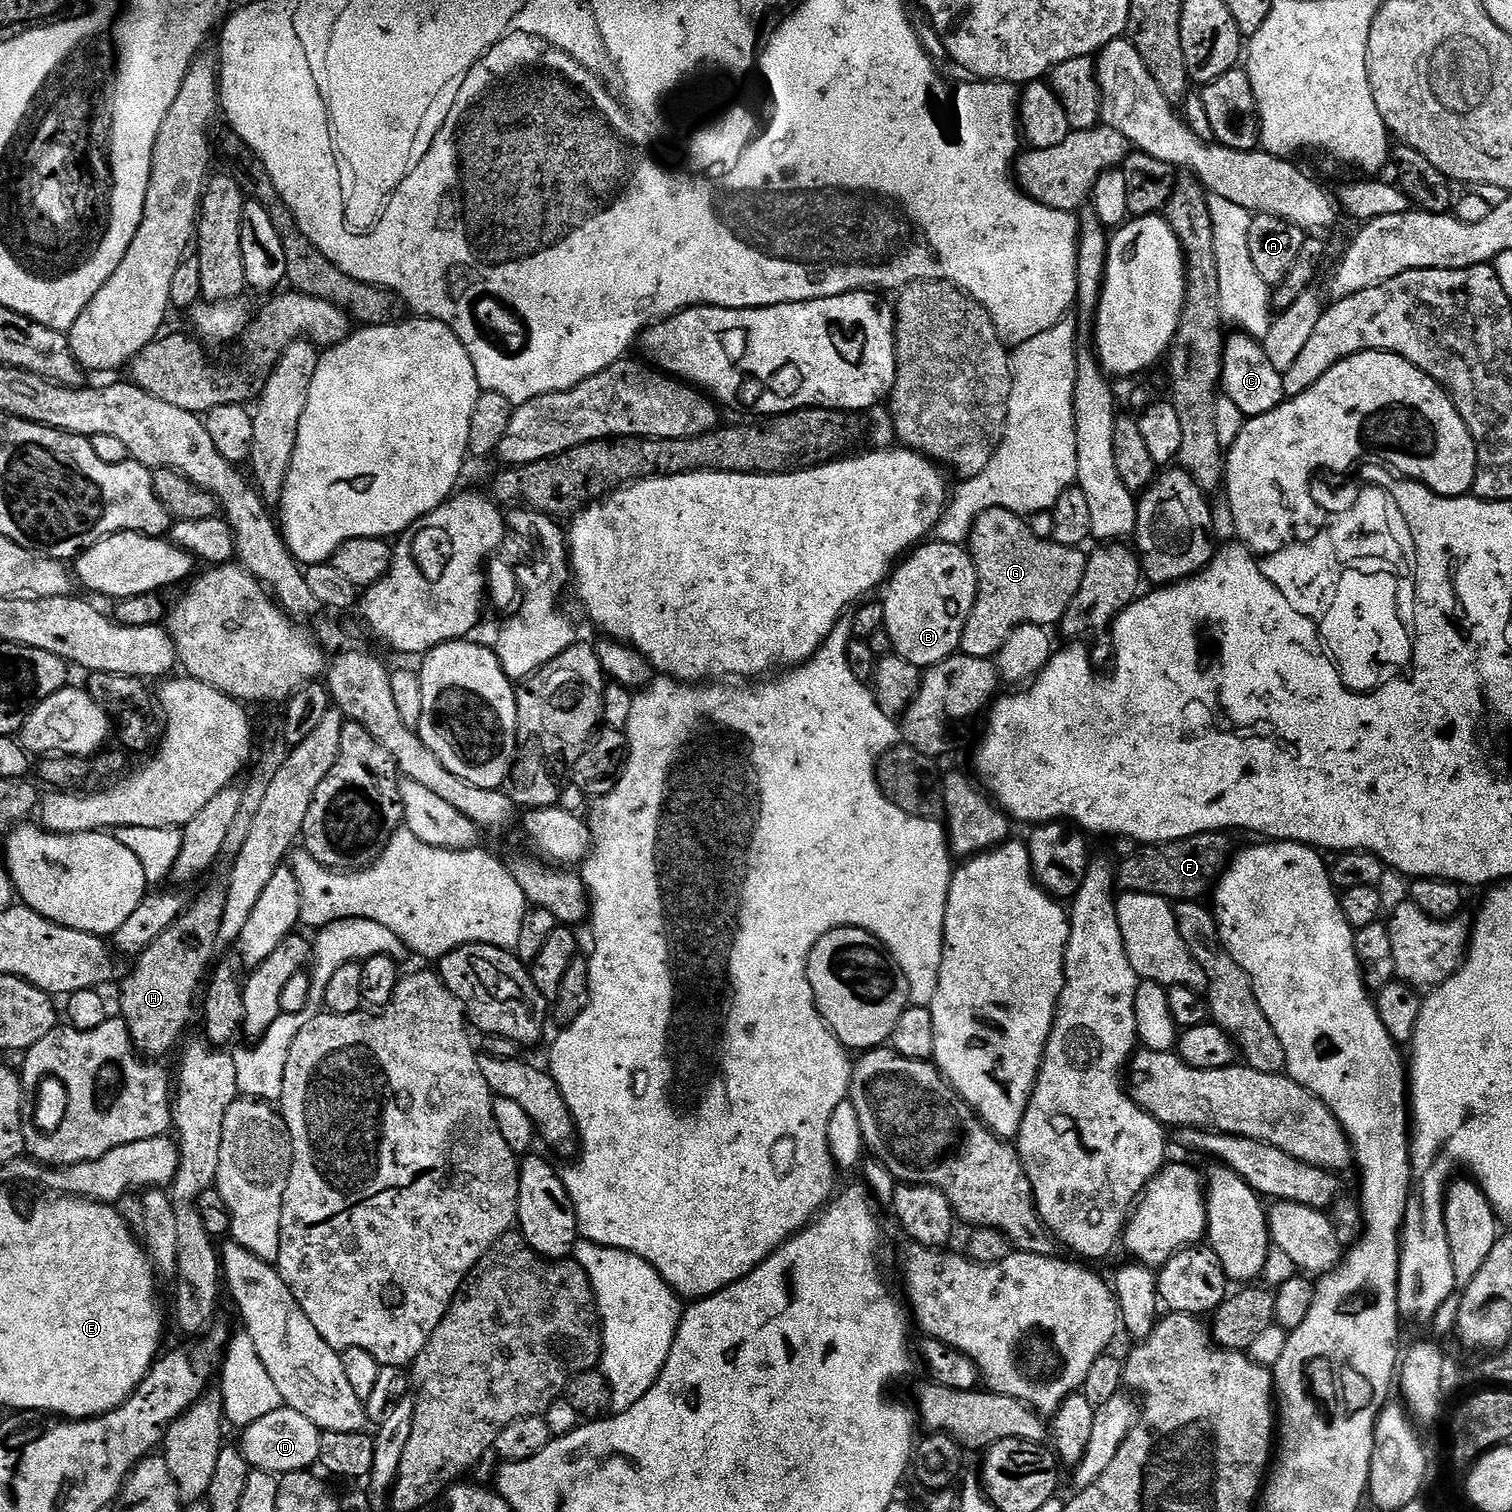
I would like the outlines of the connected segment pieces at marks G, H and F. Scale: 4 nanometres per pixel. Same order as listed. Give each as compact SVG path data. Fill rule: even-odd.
M1005 508L986 509L976 519L972 533L968 535L966 547L974 562L978 590L976 601L970 610L970 618L966 622L966 630L962 630L960 652L970 658L983 660L999 654L1006 638L1010 638L1013 628L1023 624L1059 625L1070 602L1074 602L1074 594L1078 594L1082 586L1082 578L1086 574L1088 565L1088 556L1081 549L1067 548L1052 540L1038 538L1033 534L1031 523L1025 517L1018 516Z
M227 883L210 885L193 904L191 901L187 905L184 914L166 934L154 938L150 947L135 957L133 964L136 965L120 988L119 1015L128 1028L132 1044L145 1057L164 1058L160 1056L179 1042L184 1027L191 1022L196 991L200 983L202 988L218 956L216 943L227 893Z
M1227 831L1204 832L1188 840L1175 840L1165 844L1146 844L1137 847L1133 856L1128 856L1115 869L1114 884L1121 893L1137 892L1154 894L1169 902L1181 900L1199 901L1213 891L1233 855L1232 840Z

